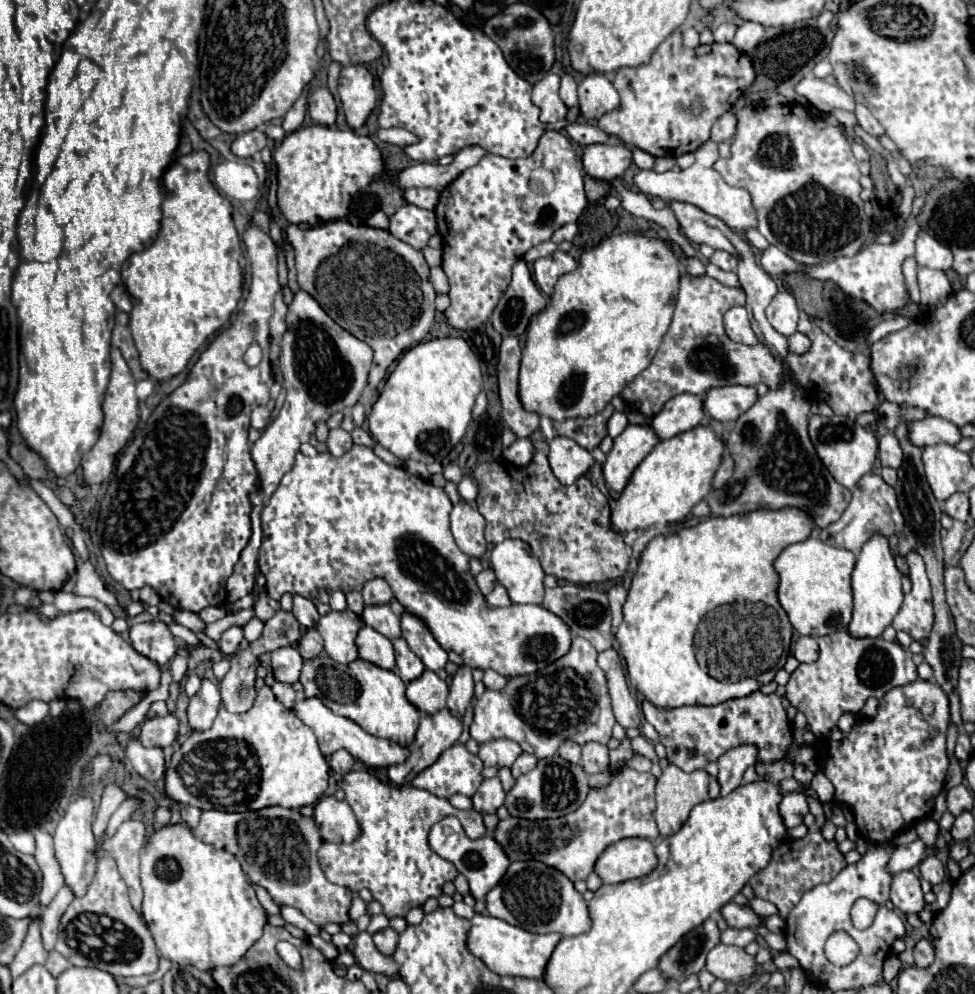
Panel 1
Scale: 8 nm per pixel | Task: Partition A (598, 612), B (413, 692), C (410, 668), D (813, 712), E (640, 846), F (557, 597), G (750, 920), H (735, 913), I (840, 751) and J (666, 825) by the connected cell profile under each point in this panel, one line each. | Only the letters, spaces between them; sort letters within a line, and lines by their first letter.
A F
B
C
D
E
G H
I
J

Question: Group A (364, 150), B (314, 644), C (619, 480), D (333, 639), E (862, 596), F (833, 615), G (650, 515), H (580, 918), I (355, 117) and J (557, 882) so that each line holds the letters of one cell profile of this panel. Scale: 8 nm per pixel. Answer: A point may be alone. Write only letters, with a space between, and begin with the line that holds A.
A
B
C
D
E
F
G
H J
I

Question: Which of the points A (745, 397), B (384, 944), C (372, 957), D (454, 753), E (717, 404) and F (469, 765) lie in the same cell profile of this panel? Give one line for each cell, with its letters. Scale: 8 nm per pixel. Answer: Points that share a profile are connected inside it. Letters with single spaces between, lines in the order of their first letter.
A E
B
C
D F

